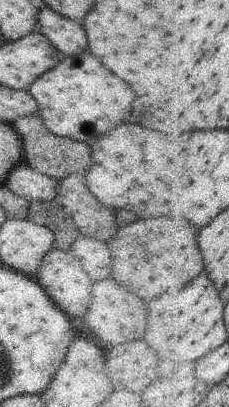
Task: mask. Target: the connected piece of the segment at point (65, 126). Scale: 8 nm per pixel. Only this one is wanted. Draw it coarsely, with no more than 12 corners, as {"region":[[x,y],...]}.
{"region":[[91,53],[28,91],[43,125],[92,146],[131,117],[133,89]]}

